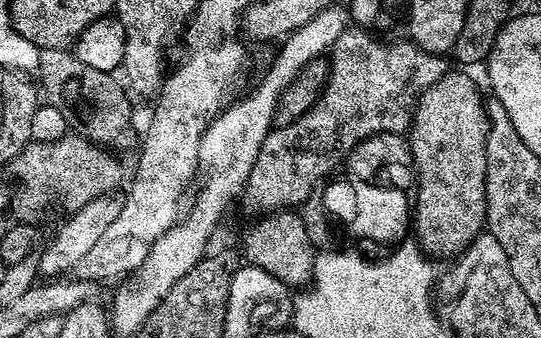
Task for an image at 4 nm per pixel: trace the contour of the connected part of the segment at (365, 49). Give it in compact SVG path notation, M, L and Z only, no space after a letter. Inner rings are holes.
M354 24L348 25L347 30L341 32L341 36L337 36L337 40L331 45L329 51L329 61L331 64L331 67L329 68L329 80L325 84L325 88L321 92L317 104L313 104L313 108L309 108L309 112L305 112L305 116L293 120L293 124L275 126L265 136L265 144L261 144L261 152L257 152L257 164L253 164L253 172L249 172L249 180L243 186L241 203L243 202L244 208L251 214L256 213L255 215L258 215L260 212L274 212L288 208L299 208L308 197L316 193L320 183L322 183L332 172L335 172L330 172L330 170L335 170L338 166L340 169L341 164L346 163L347 156L353 152L353 148L357 144L361 144L365 139L374 134L406 135L411 129L411 119L414 115L416 106L419 104L419 97L421 97L421 95L423 95L433 84L437 84L443 76L448 74L449 66L447 66L447 60L448 59L442 54L430 54L429 52L422 50L420 46L415 46L406 40L384 40L382 37L376 36L370 30L364 30L362 26L356 26Z

